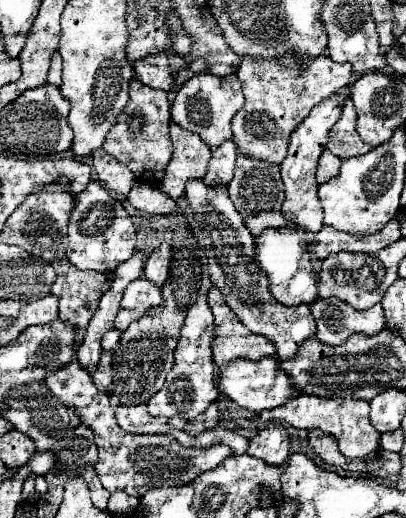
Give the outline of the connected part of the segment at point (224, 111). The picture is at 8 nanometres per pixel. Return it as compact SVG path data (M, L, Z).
M198 74L198 76L190 78L190 82L186 82L178 90L178 94L172 102L172 108L170 108L170 116L172 116L174 124L178 124L190 132L196 132L214 150L214 148L218 148L218 144L232 138L230 120L242 106L244 106L244 96L242 96L240 80L236 74L232 74L232 76Z

